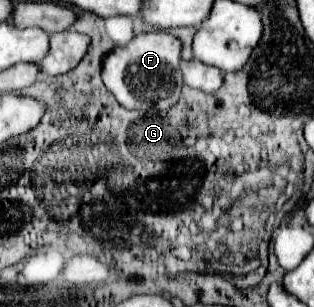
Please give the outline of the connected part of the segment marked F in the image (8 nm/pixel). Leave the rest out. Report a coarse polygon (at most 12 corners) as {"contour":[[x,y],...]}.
{"contour":[[134,36],[102,62],[128,110],[170,108],[182,90],[180,40]]}

